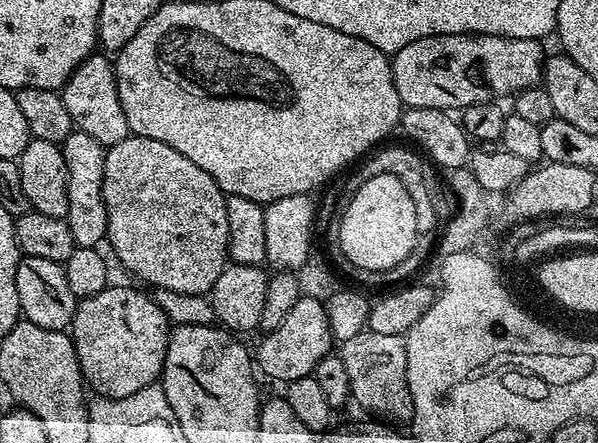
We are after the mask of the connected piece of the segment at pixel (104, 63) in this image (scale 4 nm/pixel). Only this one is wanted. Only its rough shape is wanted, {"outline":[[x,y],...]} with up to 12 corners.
{"outline":[[82,60],[59,93],[73,127],[107,148],[130,136],[116,67]]}

